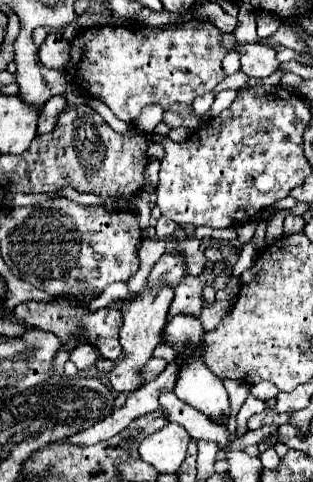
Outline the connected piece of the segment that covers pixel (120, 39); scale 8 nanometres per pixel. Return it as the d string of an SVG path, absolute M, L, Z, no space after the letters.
M200 20L154 28L144 24L88 28L70 41L71 59L66 70L78 86L102 100L114 116L134 122L150 104L170 110L172 104L190 106L198 96L212 92L226 78L222 60L228 50L220 40L222 32L212 22Z

